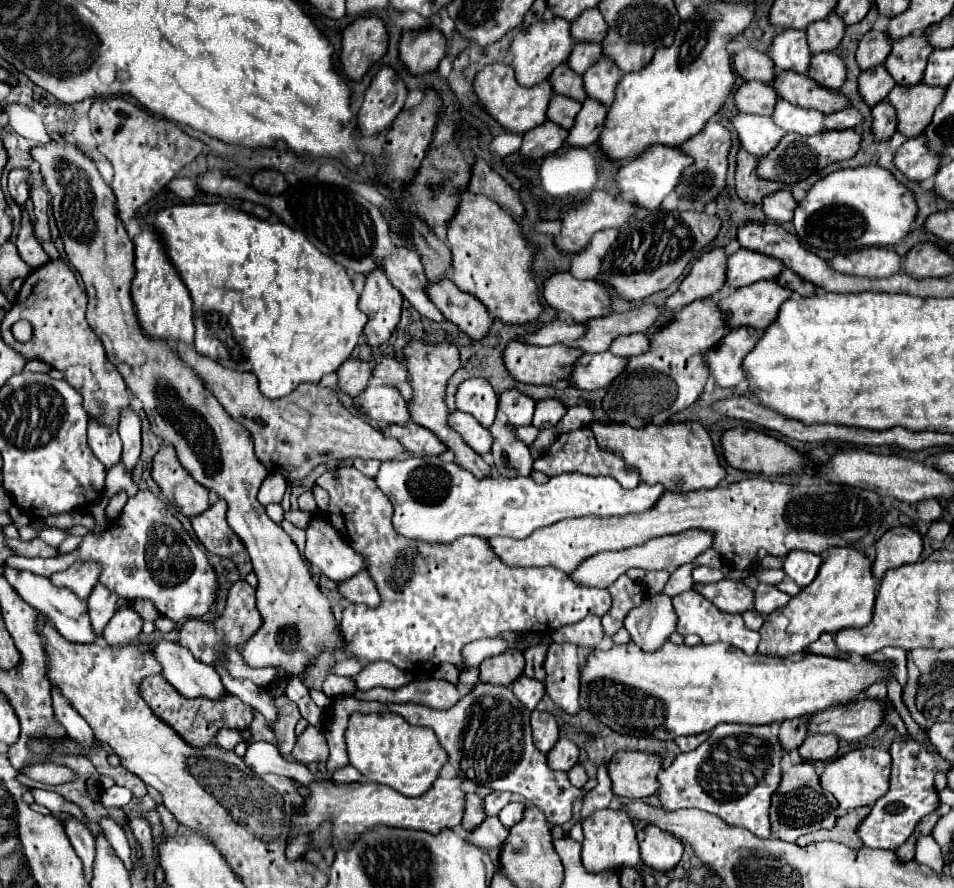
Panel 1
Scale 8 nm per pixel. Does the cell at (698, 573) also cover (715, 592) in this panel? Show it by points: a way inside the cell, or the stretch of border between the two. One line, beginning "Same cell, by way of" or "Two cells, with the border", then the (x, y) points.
Two cells, with the border (695, 583), (717, 583), (718, 581), (725, 579), (726, 577)

